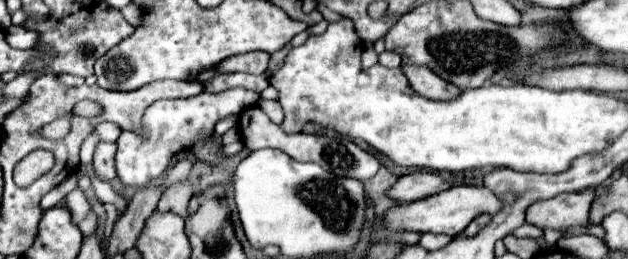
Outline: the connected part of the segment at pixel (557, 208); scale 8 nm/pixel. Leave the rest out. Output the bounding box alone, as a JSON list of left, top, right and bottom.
[526,188,594,232]

